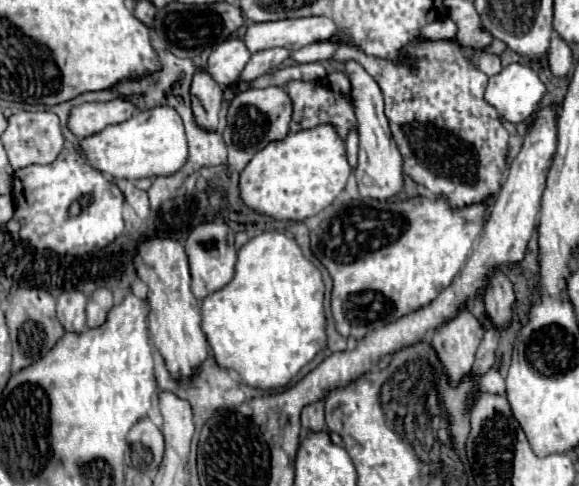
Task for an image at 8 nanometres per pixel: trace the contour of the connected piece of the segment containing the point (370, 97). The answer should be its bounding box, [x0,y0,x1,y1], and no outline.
[346,62,404,200]

